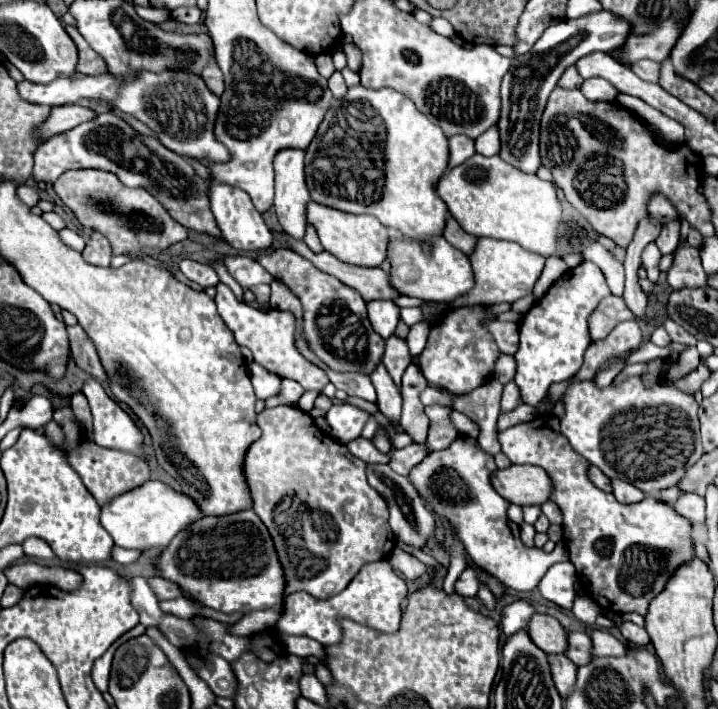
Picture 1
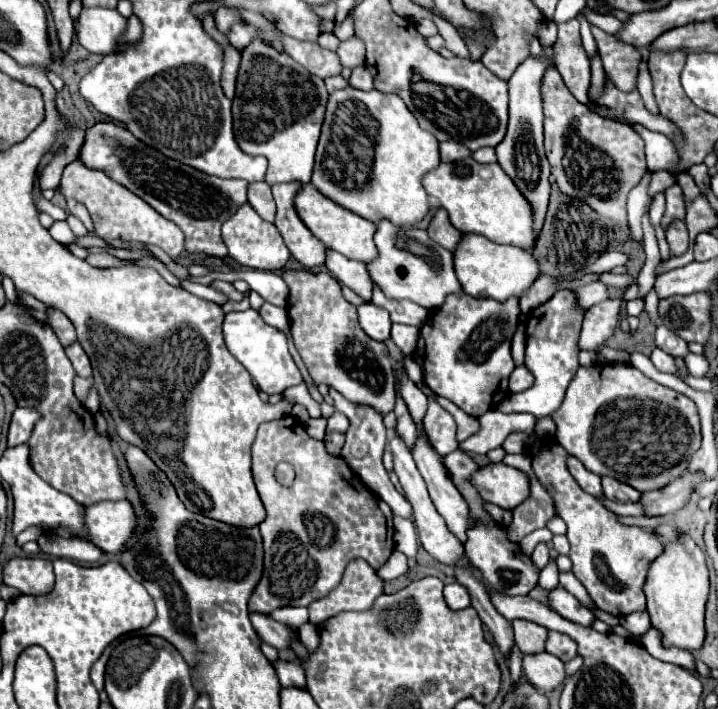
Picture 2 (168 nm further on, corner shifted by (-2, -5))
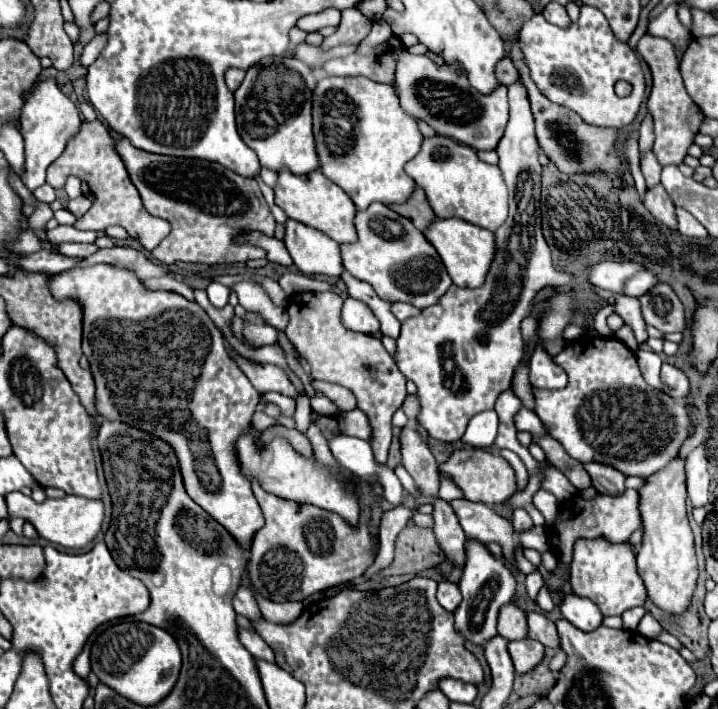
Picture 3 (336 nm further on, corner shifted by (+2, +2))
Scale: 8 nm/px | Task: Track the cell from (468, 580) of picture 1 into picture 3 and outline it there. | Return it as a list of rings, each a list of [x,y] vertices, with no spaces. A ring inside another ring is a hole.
[[[440,581],[438,583],[438,603],[448,609],[448,611],[454,611],[462,601],[462,593],[458,589],[456,583],[450,583],[450,581]]]

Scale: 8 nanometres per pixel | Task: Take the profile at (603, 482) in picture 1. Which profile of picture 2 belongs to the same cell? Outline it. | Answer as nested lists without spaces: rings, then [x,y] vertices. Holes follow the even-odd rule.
[[[568,456],[568,458],[566,458],[566,466],[568,466],[572,478],[578,482],[578,486],[580,486],[584,492],[588,492],[588,494],[592,494],[592,496],[600,496],[600,494],[602,494],[600,476],[588,472],[574,456]]]

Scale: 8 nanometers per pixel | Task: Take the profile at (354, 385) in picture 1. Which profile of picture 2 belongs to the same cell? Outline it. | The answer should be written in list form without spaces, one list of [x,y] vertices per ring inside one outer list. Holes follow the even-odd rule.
[[[330,390],[330,396],[334,398],[334,408],[350,420],[350,428],[346,430],[346,444],[342,448],[342,458],[364,480],[364,484],[368,488],[372,488],[392,508],[394,514],[412,518],[412,506],[406,502],[404,496],[400,496],[396,492],[396,488],[392,486],[390,478],[388,478],[386,468],[382,466],[382,454],[384,454],[384,446],[386,446],[386,428],[382,424],[382,416],[368,406],[358,406],[358,404],[346,402],[346,398],[342,398],[342,394],[338,394],[336,390]]]

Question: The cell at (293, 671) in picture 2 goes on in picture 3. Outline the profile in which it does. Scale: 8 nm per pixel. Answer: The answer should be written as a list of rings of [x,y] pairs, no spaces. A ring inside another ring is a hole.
[[[240,629],[240,641],[242,641],[242,645],[244,645],[256,659],[268,661],[268,663],[276,663],[274,651],[268,647],[268,643],[266,643],[258,633]]]

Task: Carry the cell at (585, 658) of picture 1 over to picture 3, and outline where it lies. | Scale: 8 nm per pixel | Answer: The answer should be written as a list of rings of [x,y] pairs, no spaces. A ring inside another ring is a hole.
[[[530,611],[526,617],[528,617],[528,629],[530,629],[528,635],[534,641],[540,641],[544,647],[550,647],[550,649],[560,649],[558,629],[546,615]]]

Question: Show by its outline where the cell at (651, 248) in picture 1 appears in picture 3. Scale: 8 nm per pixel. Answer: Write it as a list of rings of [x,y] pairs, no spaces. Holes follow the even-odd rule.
[[[623,325],[619,330],[615,332],[615,336],[619,341],[622,341],[633,352],[636,352],[638,345],[633,334],[633,331],[629,325]]]

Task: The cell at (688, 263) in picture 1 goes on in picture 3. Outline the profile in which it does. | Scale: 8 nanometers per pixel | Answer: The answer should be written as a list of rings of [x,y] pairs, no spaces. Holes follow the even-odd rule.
[[[662,185],[646,191],[646,201],[644,201],[644,205],[646,205],[646,209],[648,209],[658,221],[662,221],[668,229],[672,229],[672,231],[678,229],[676,207],[674,207],[670,195],[664,191]]]

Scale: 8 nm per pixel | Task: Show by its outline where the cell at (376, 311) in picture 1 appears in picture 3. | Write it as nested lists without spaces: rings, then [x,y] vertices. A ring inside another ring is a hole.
[[[348,297],[344,301],[342,323],[346,323],[348,329],[358,331],[358,333],[366,333],[366,335],[378,335],[380,333],[380,323],[378,323],[376,315],[372,313],[372,309],[368,309],[366,303],[356,301],[352,297]]]

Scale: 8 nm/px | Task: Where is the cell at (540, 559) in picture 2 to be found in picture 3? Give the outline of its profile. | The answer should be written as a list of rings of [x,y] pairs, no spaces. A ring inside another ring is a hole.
[[[536,569],[536,571],[532,571],[532,573],[526,575],[526,589],[528,589],[528,597],[530,597],[532,601],[536,601],[536,593],[538,593],[538,589],[540,589],[542,585],[544,585],[544,579],[542,579],[540,569]]]

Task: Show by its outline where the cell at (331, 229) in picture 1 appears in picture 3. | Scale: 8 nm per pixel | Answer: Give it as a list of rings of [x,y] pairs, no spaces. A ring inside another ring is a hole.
[[[280,171],[274,193],[276,205],[282,207],[290,219],[330,235],[330,239],[338,241],[340,245],[356,243],[358,233],[354,227],[354,217],[358,209],[352,203],[352,199],[344,191],[340,191],[340,187],[336,187],[330,179],[326,179],[320,171],[312,171],[306,175],[292,175],[290,171]]]

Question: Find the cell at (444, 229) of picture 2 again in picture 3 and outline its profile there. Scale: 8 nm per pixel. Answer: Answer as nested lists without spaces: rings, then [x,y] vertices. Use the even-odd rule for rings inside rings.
[[[418,187],[414,193],[412,193],[412,199],[408,203],[402,203],[400,207],[394,207],[396,213],[408,217],[416,229],[420,231],[426,231],[430,227],[430,223],[436,219],[428,199],[426,199],[426,193]]]

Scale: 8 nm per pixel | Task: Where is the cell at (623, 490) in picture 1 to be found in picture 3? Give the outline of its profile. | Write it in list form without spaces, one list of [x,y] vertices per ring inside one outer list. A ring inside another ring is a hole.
[[[586,463],[584,469],[590,473],[592,477],[592,485],[598,493],[602,495],[622,495],[624,493],[624,483],[626,483],[626,475],[616,471],[614,467],[602,465],[602,463]]]

